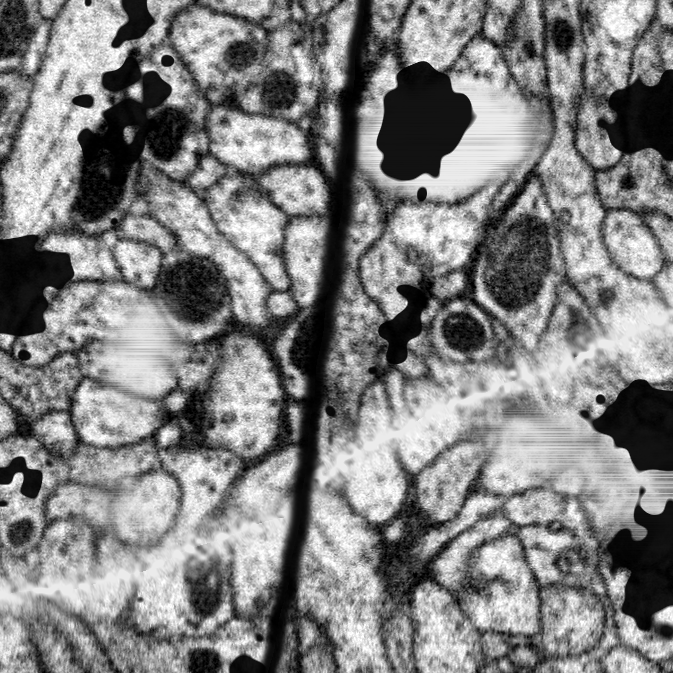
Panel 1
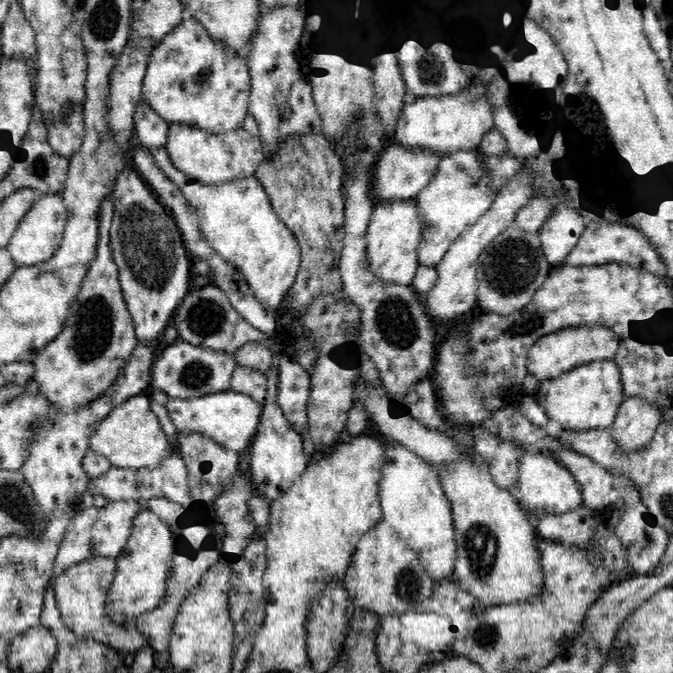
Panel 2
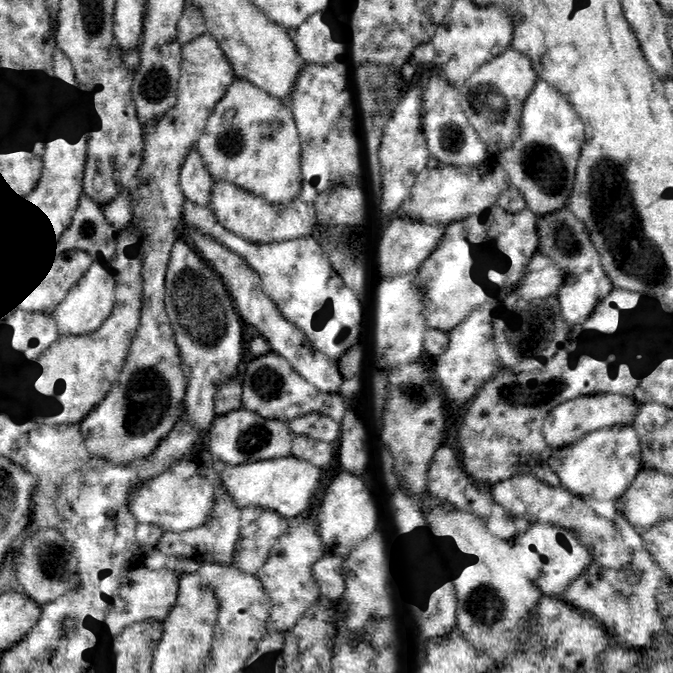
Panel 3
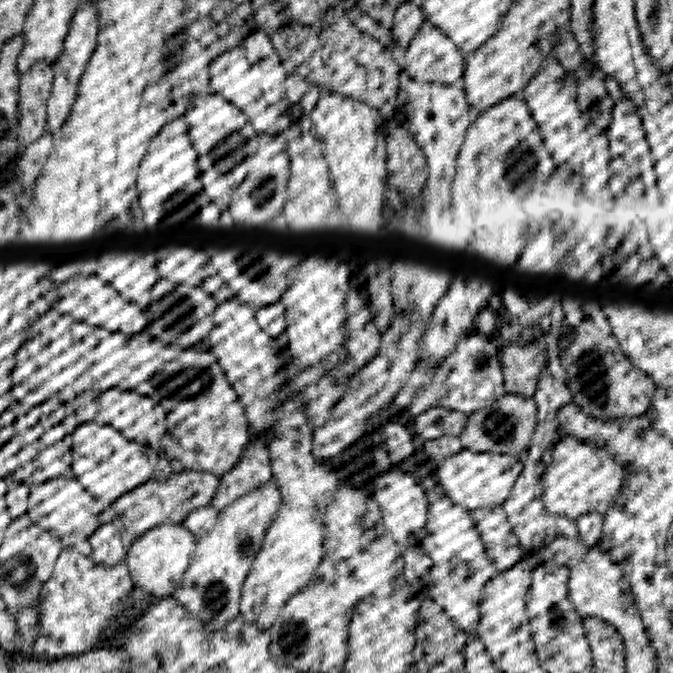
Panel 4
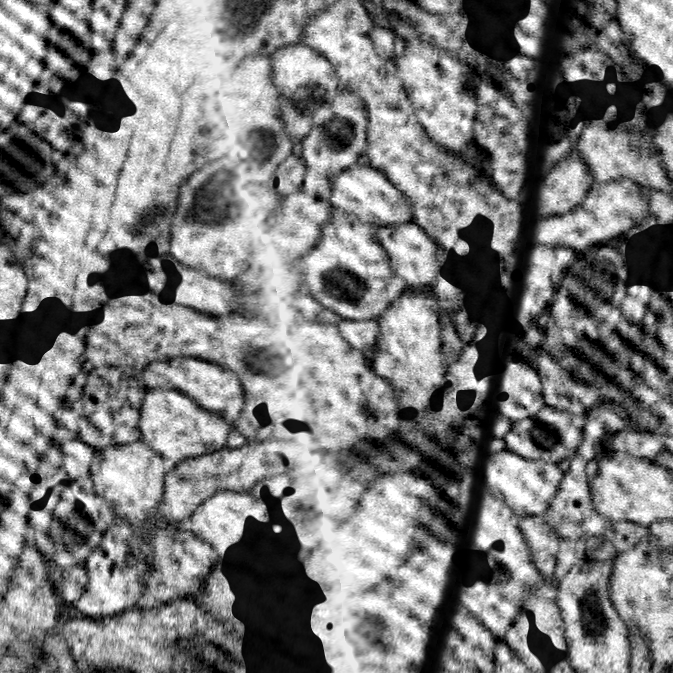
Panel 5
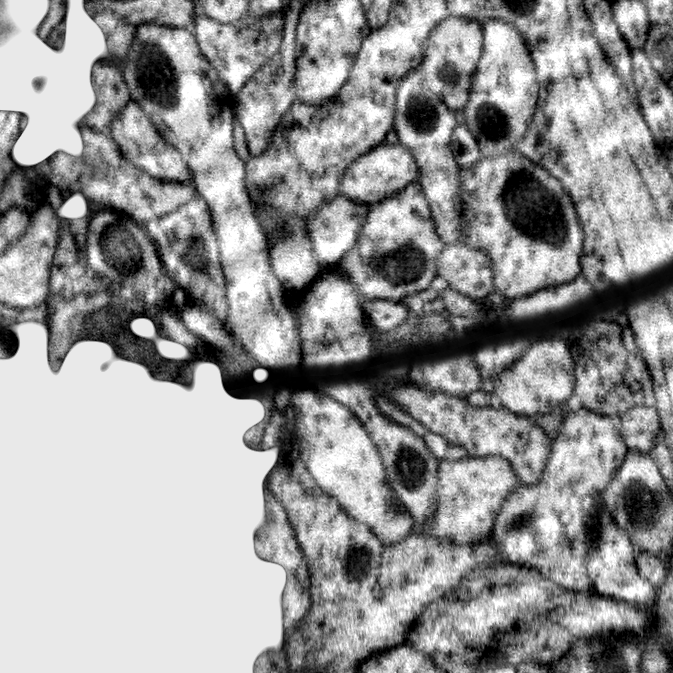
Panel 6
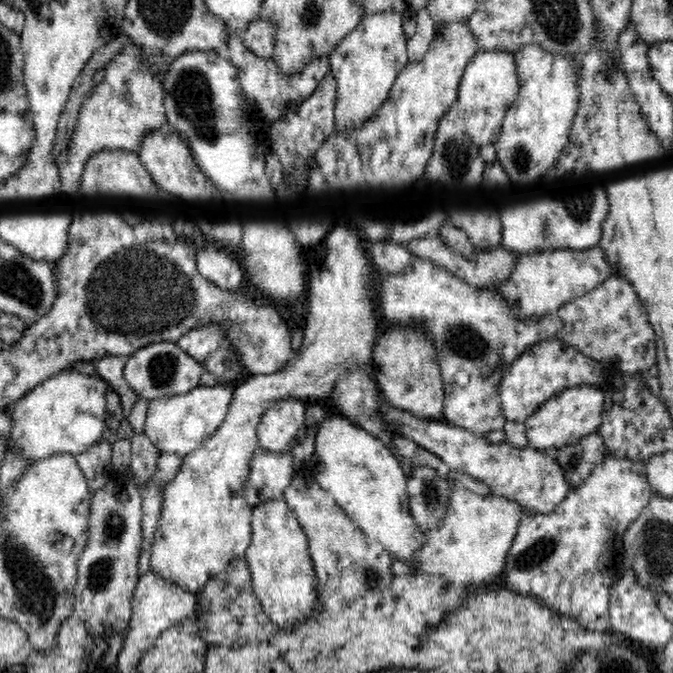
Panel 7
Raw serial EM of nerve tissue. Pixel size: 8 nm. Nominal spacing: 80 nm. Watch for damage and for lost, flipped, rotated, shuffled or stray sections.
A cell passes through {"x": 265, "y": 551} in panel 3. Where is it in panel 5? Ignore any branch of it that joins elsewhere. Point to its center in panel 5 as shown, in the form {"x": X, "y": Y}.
{"x": 542, "y": 544}

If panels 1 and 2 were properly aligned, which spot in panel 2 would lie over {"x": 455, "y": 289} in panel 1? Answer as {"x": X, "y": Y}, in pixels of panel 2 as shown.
{"x": 207, "y": 276}

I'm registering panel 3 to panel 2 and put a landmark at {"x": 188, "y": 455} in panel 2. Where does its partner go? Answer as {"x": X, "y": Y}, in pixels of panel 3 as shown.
{"x": 243, "y": 520}

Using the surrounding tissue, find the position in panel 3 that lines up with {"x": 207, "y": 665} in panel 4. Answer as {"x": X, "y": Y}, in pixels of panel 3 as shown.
{"x": 493, "y": 664}

